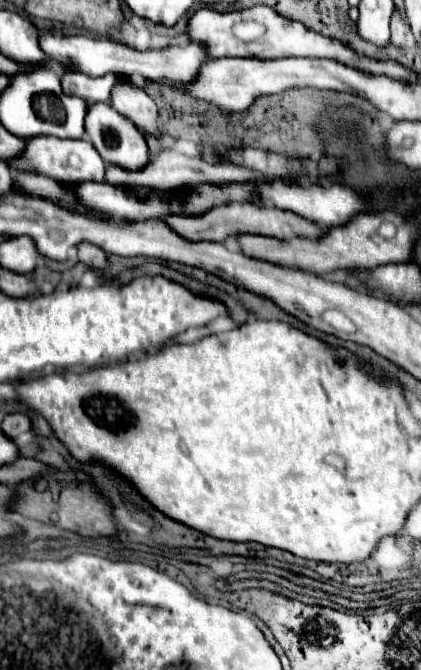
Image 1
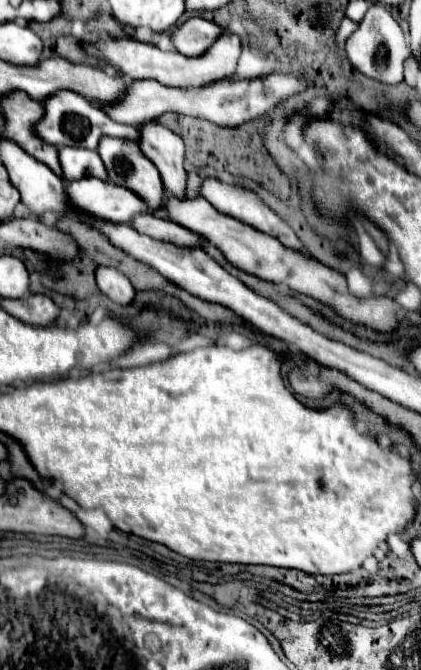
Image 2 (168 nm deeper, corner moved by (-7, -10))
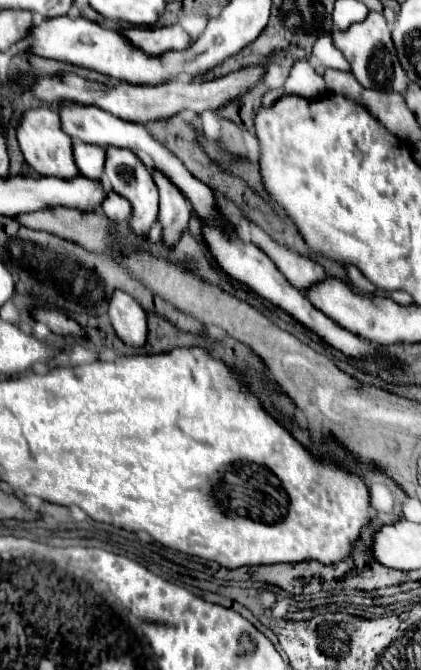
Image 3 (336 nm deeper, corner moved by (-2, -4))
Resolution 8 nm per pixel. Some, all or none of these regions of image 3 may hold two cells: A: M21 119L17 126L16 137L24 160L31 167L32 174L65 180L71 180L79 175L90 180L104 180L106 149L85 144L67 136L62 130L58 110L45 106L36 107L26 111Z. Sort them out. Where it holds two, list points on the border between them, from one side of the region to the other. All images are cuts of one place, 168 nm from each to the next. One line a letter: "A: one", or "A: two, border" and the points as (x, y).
A: two, border (74, 140), (72, 143), (73, 160), (80, 174)

